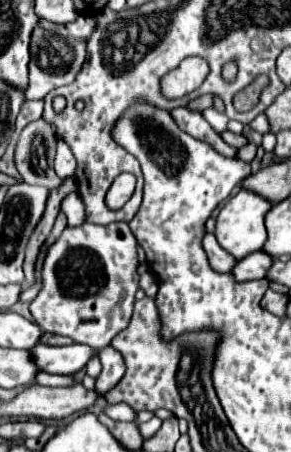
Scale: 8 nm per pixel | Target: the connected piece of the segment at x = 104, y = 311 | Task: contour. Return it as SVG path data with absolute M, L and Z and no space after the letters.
M111 223L111 225L79 225L63 229L61 237L47 249L41 277L43 287L39 295L31 301L31 315L35 323L45 333L71 337L75 343L85 343L93 349L103 349L111 345L113 337L117 337L123 329L127 329L127 321L131 321L135 293L139 289L139 257L137 257L137 241L131 233L129 223Z

